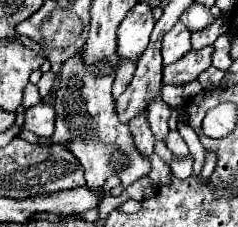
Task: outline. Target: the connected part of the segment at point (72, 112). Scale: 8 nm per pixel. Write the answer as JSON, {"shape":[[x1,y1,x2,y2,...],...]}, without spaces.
{"shape":[[85,47,77,49,73,57,61,63,57,73,55,91,55,131,51,139,65,145,83,165,87,187,99,189,107,177,116,175,122,186,127,187,151,173,149,157,141,155,133,143,129,123,121,123,117,115,117,105,111,95,111,85,115,81,115,69,109,61,97,61,85,65]]}

